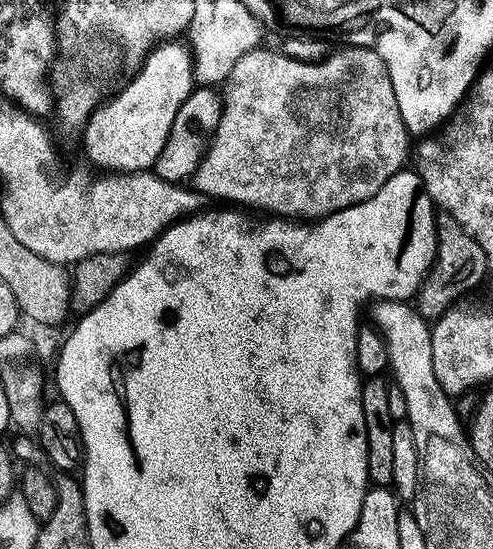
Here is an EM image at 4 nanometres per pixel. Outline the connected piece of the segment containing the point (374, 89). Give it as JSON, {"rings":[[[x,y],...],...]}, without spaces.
{"rings":[[[346,45],[345,50],[330,53],[319,62],[300,62],[297,59],[289,58],[287,55],[278,52],[276,49],[265,50],[258,48],[248,50],[231,68],[229,75],[225,77],[223,89],[220,91],[221,119],[213,129],[212,137],[205,147],[205,153],[201,162],[191,177],[192,189],[198,194],[209,198],[222,198],[222,203],[236,204],[241,208],[254,206],[257,210],[269,210],[270,215],[280,216],[286,220],[320,220],[329,214],[335,214],[340,210],[351,208],[355,204],[367,201],[391,176],[395,176],[398,170],[406,165],[405,153],[410,153],[411,135],[405,129],[401,113],[399,112],[399,100],[395,100],[395,88],[391,76],[387,72],[387,64],[377,55],[374,50],[368,50],[362,46]]]}

